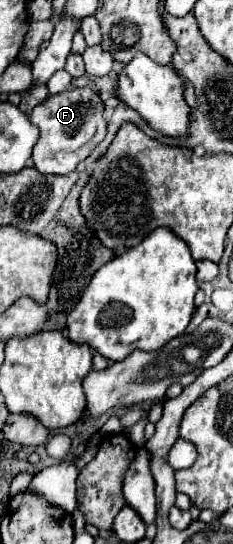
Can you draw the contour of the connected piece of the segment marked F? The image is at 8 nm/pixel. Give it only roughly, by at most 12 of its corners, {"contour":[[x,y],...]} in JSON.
{"contour":[[73,88],[37,104],[33,164],[69,174],[105,138],[103,102]]}

